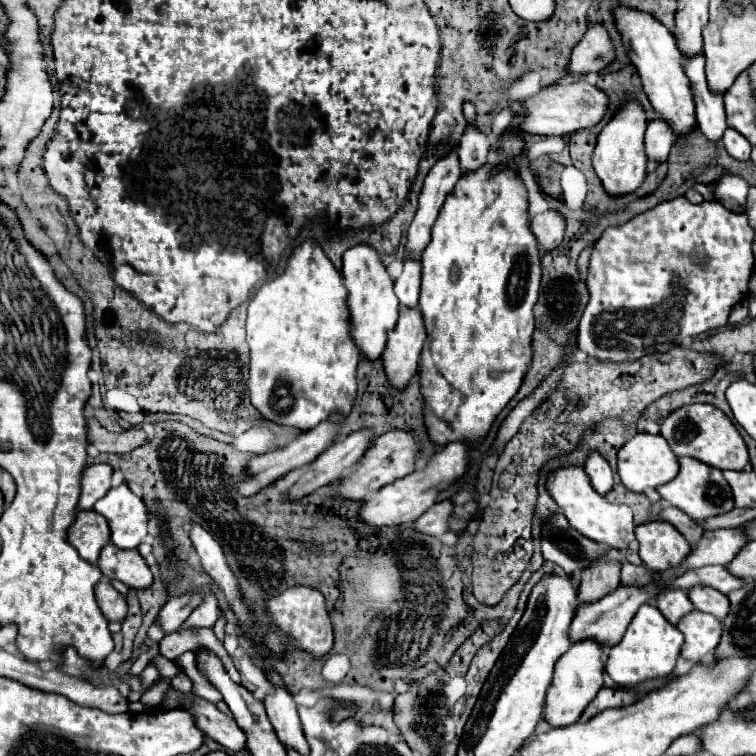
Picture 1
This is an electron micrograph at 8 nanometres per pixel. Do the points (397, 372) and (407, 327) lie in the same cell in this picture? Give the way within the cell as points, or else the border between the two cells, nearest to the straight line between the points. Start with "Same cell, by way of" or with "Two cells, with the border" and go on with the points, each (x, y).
Same cell, by way of (400, 349)

